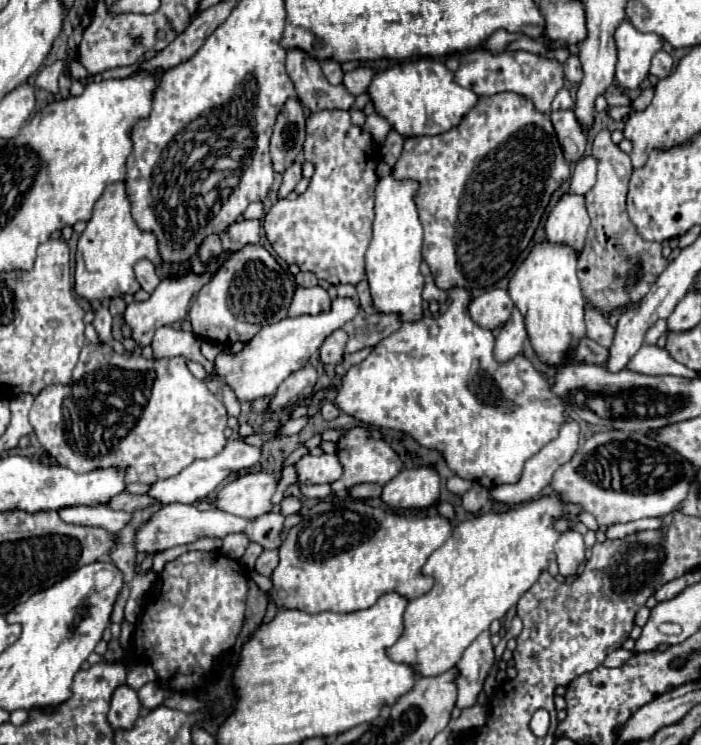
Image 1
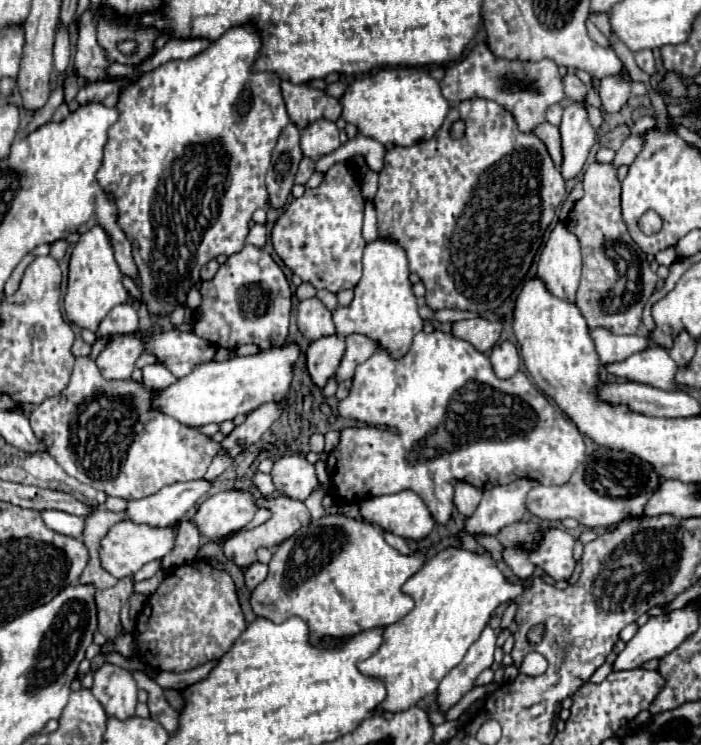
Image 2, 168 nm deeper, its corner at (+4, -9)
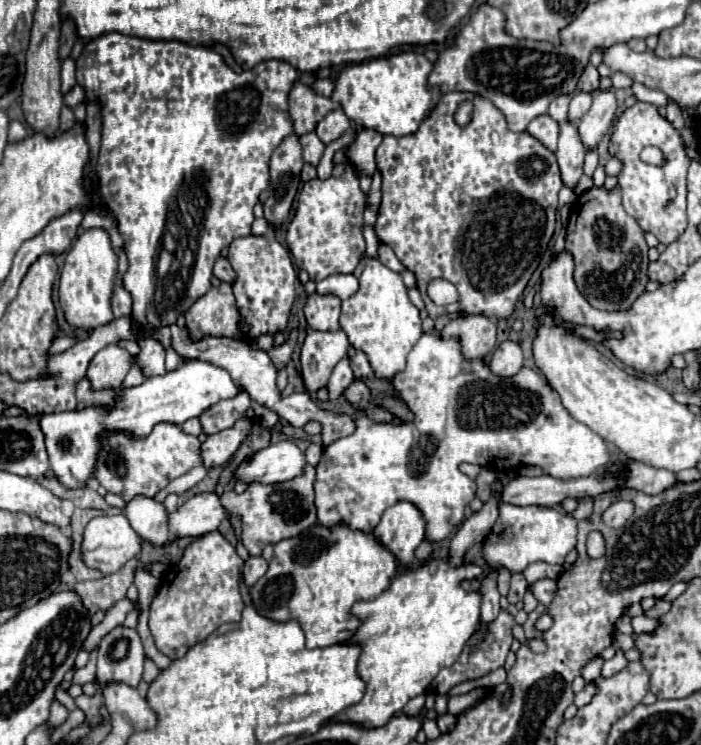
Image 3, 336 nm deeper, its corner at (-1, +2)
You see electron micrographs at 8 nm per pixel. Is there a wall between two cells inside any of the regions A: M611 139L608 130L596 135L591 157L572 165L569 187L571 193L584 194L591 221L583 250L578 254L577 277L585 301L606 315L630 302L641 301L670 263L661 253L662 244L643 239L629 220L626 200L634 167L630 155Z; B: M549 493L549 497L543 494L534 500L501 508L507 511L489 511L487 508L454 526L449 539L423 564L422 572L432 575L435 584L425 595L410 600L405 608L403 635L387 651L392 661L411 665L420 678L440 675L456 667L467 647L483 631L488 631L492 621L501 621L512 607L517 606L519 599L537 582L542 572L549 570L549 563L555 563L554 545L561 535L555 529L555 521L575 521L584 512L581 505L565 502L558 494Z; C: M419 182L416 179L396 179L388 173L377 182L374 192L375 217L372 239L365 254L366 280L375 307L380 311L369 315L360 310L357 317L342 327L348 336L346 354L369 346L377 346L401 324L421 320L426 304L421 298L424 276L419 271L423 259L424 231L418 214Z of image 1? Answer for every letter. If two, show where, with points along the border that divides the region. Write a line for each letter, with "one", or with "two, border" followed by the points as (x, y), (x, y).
A: two, border (591, 157), (594, 157), (597, 161), (596, 180), (584, 194)
B: one
C: two, border (380, 312), (395, 312), (403, 322)

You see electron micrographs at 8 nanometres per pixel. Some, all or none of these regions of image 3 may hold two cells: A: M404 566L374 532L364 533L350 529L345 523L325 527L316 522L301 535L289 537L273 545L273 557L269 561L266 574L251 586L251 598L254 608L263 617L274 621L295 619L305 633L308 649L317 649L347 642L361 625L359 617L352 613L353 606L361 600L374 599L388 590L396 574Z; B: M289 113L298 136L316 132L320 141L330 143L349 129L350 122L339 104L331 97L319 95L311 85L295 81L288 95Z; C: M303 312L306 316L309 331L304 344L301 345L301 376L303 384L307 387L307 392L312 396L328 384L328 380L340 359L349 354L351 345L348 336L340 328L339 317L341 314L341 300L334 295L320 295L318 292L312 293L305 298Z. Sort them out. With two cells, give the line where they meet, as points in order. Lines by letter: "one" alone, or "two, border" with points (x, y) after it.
A: one
B: two, border (339, 107), (333, 108), (328, 112), (315, 125), (315, 131)
C: two, border (309, 329), (323, 331), (340, 329)

